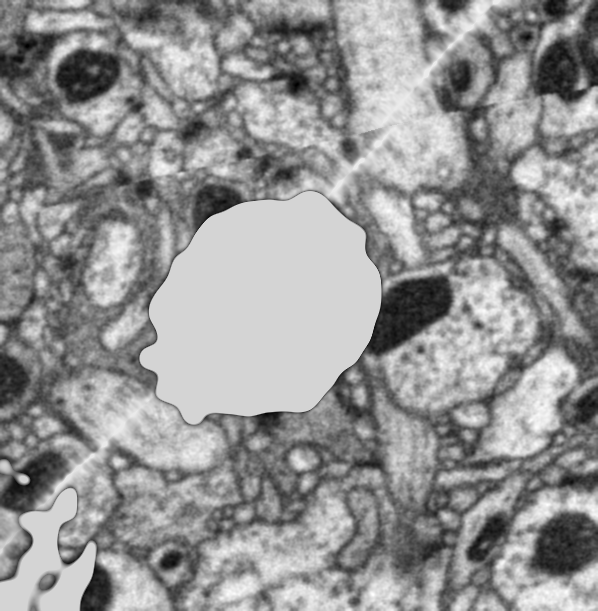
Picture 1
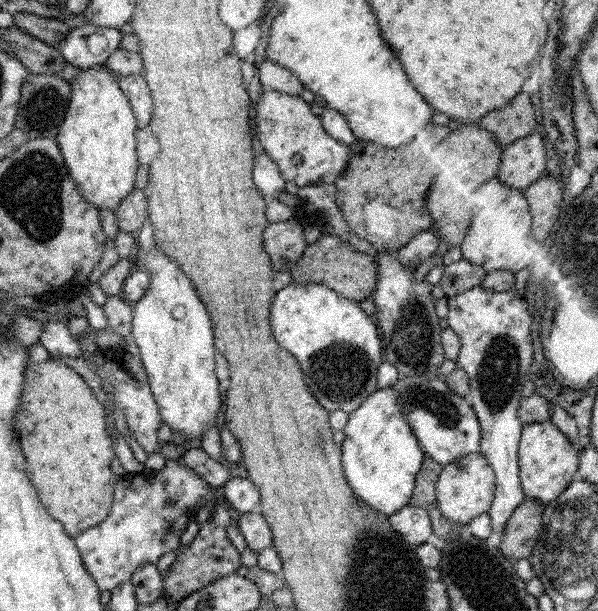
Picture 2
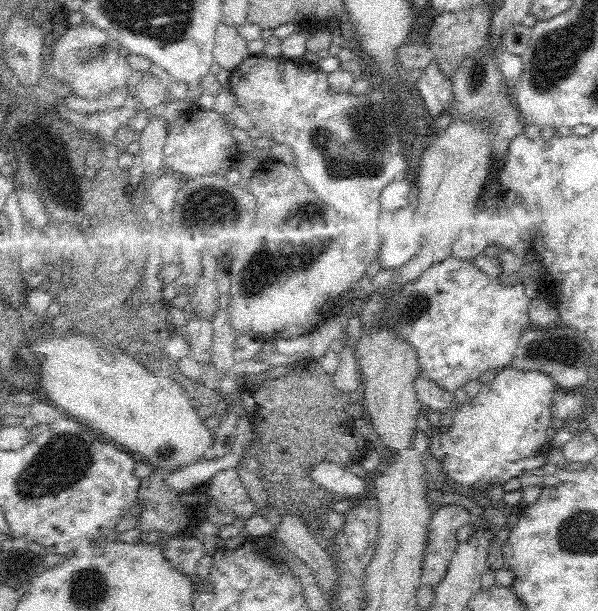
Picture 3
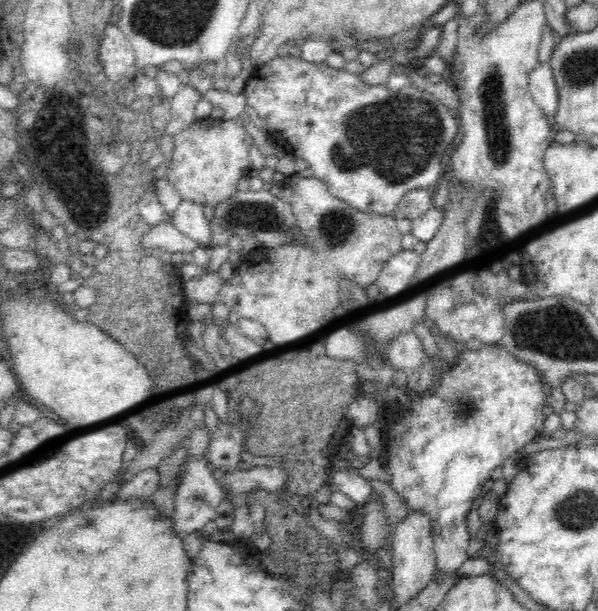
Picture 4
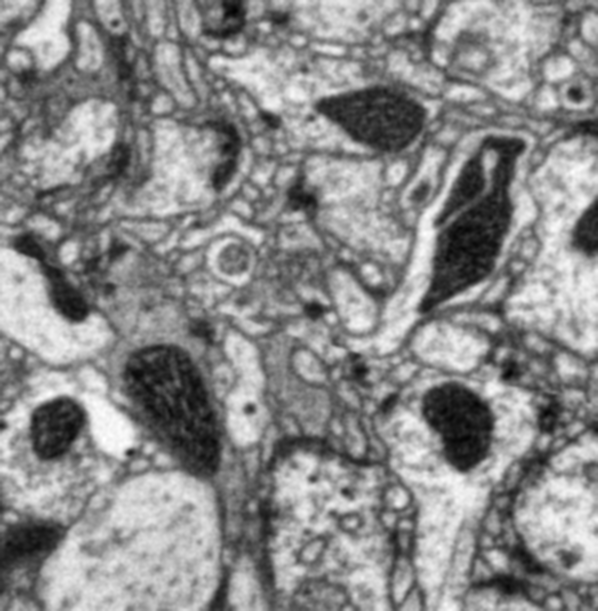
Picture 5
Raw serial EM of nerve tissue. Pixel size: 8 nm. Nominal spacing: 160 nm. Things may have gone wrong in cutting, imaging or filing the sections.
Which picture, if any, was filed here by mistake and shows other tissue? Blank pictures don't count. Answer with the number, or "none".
2

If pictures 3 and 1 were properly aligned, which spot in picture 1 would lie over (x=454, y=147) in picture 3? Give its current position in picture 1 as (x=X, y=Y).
(x=484, y=141)

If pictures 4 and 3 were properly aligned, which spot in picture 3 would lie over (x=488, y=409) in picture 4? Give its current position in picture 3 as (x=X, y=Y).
(x=493, y=422)

